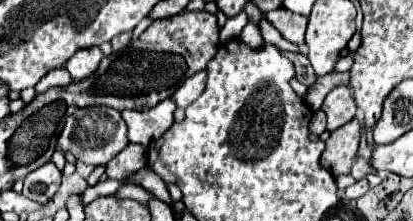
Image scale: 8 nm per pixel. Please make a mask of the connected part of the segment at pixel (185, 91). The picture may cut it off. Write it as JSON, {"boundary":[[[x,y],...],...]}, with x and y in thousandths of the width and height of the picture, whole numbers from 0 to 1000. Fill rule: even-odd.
{"boundary":[[[484,321],[484,330],[465,339],[465,348],[450,357],[450,367],[431,394],[431,412],[421,421],[426,475],[441,484],[441,493],[455,484],[470,448],[484,439],[484,421],[494,412],[494,394],[499,394],[499,321]]]}

